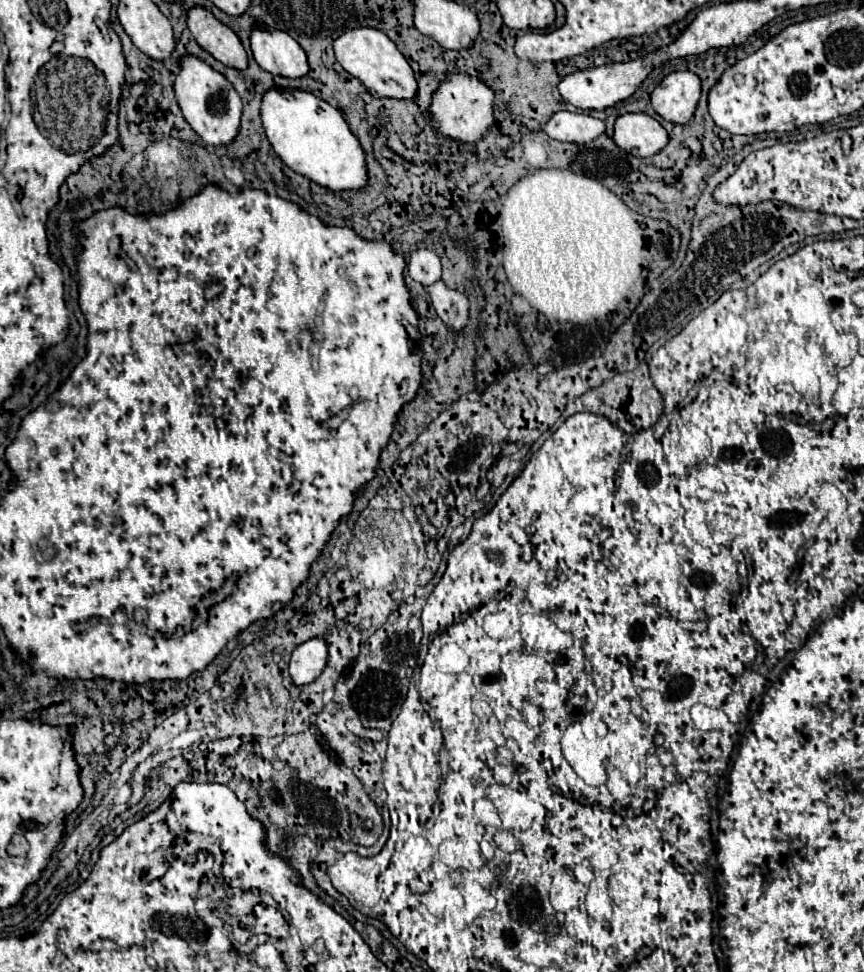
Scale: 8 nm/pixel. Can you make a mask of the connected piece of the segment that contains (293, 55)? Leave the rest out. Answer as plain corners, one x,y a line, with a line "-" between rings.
256,27
250,35
250,43
254,59
264,71
288,79
298,79
308,75
310,67
306,53
292,37
288,37
288,33
264,31

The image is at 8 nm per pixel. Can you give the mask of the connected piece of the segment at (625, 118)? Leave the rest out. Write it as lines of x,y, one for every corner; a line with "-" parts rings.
626,113
616,119
614,143
634,157
652,157
668,141
668,131
646,113

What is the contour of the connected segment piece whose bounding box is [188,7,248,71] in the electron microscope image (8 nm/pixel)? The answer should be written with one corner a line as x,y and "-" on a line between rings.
194,7
188,11
188,29
196,43
226,67
238,71
248,67
248,55
232,29
222,25
208,9

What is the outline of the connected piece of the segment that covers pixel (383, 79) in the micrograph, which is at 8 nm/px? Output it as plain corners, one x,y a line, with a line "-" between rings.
352,29
346,31
344,37
338,37
334,41
334,51
338,63
356,77
366,89
374,91
378,97
390,97
390,99
414,99
418,93
418,81
414,77
414,71
410,63
404,59
404,55
396,49
396,45
388,39
386,33
380,33
378,29

